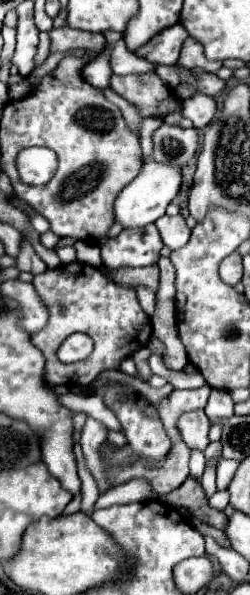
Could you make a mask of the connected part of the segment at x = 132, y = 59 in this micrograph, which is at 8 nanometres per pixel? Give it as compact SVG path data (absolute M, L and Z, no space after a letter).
M118 40L116 46L112 48L110 64L112 64L114 74L146 74L146 72L156 70L156 66L158 66L154 62L148 62L146 58L140 58L136 54L128 52L122 40Z

